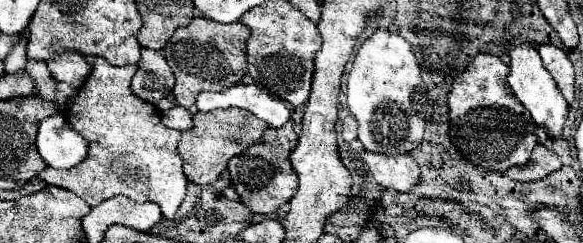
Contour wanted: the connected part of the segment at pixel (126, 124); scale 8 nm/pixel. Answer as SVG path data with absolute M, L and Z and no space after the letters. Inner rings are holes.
M103 58L95 60L95 66L93 66L89 78L81 86L73 104L67 108L69 124L73 126L75 132L79 132L89 142L87 158L71 170L45 168L45 170L39 172L39 178L45 180L45 184L59 186L59 188L75 192L89 206L97 206L101 200L113 198L117 194L129 196L131 200L135 200L139 204L149 200L149 202L155 202L161 208L165 218L173 220L175 212L177 212L177 208L179 208L179 204L181 204L181 200L185 198L185 192L187 192L187 178L183 174L181 158L177 154L177 142L181 138L181 132L163 126L161 114L157 112L157 108L133 94L131 78L133 78L135 70L137 70L137 64L111 66Z

